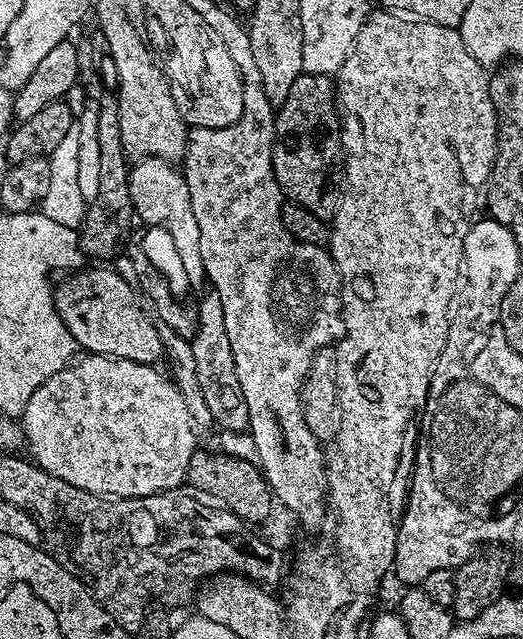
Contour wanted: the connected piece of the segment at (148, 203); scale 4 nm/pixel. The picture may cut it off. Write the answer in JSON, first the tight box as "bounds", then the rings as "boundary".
{"bounds":[128,158,205,282],"boundary":[[[141,158],[129,169],[128,187],[132,197],[132,209],[137,219],[141,218],[148,226],[161,226],[168,233],[172,246],[176,249],[176,258],[184,269],[184,274],[192,282],[205,281],[200,237],[198,236],[198,220],[194,220],[194,208],[190,208],[190,188],[186,188],[183,173],[173,163],[163,162],[161,158]]]}

